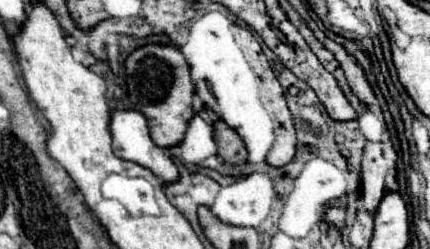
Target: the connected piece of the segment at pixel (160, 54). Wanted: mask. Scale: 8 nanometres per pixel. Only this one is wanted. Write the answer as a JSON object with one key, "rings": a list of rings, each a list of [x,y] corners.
{"rings":[[[147,44],[137,48],[125,62],[127,70],[127,96],[131,104],[147,118],[151,138],[161,148],[171,148],[183,142],[189,120],[193,118],[193,92],[195,86],[189,76],[189,66],[175,46]]]}

